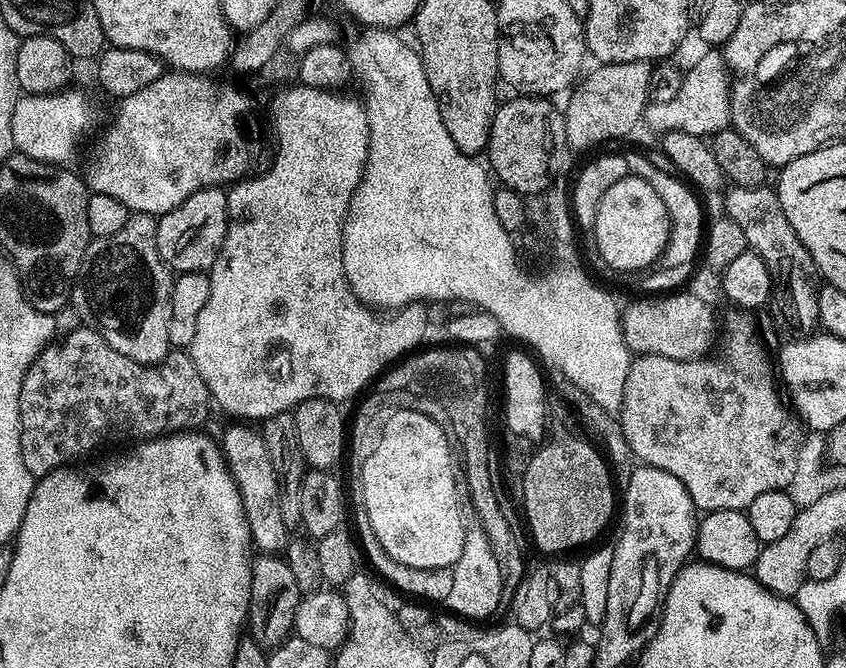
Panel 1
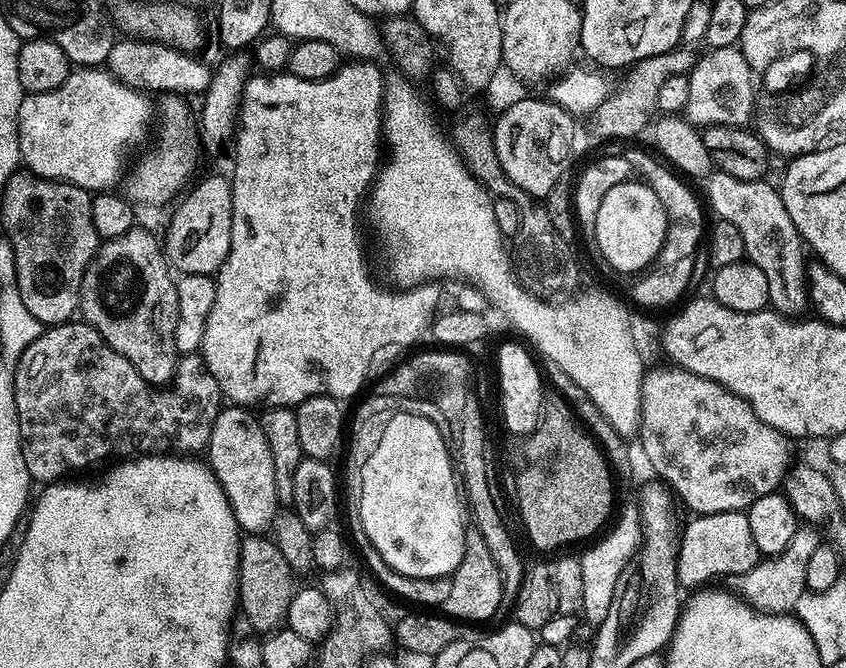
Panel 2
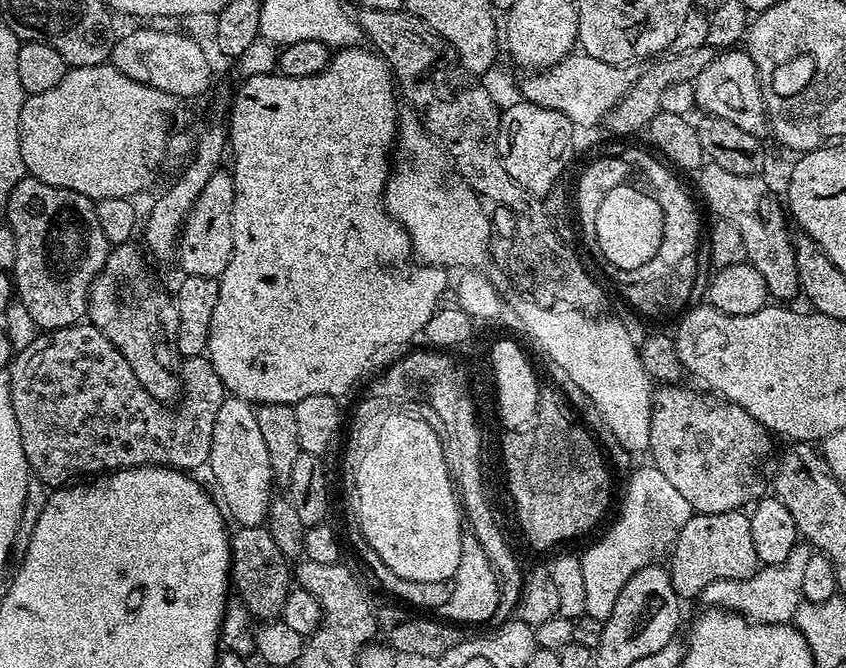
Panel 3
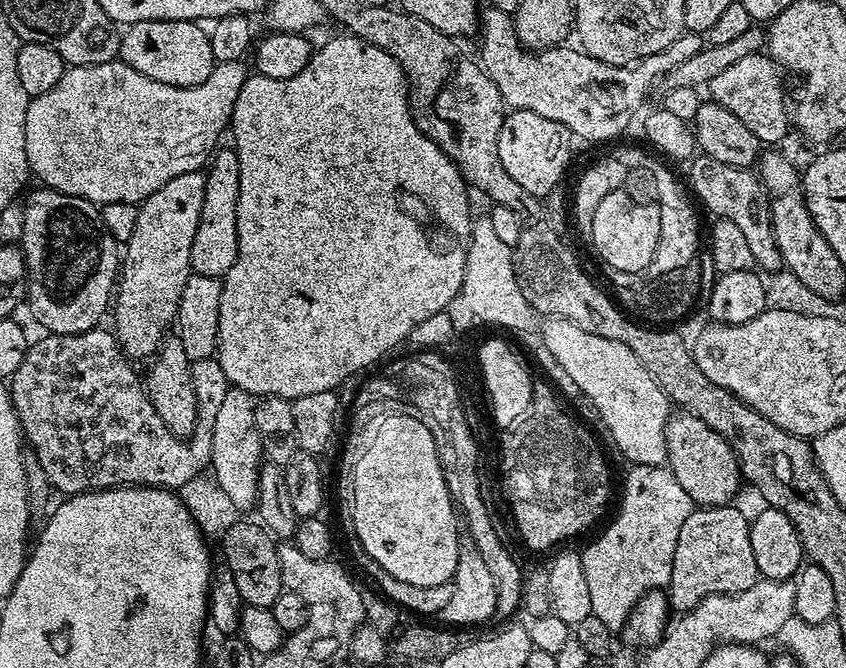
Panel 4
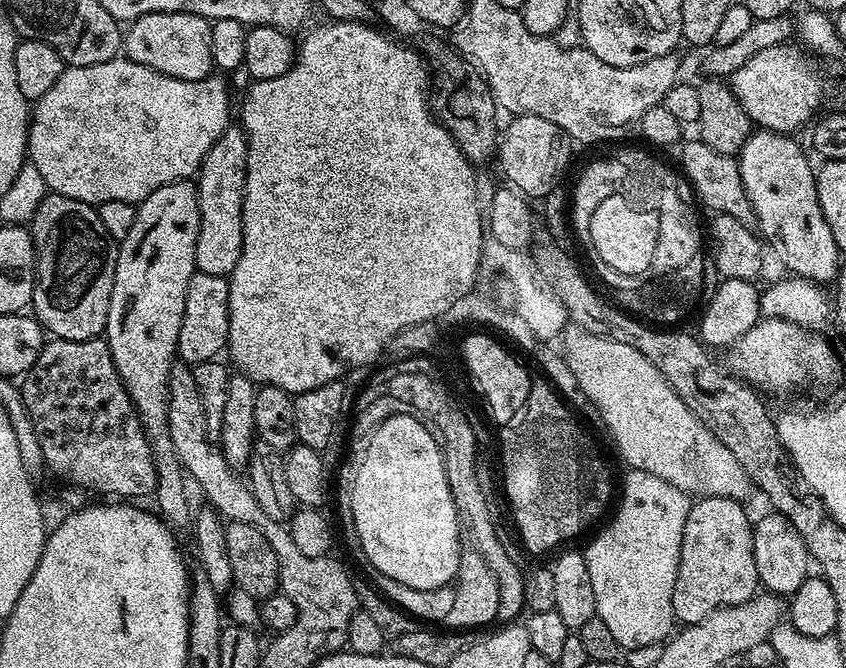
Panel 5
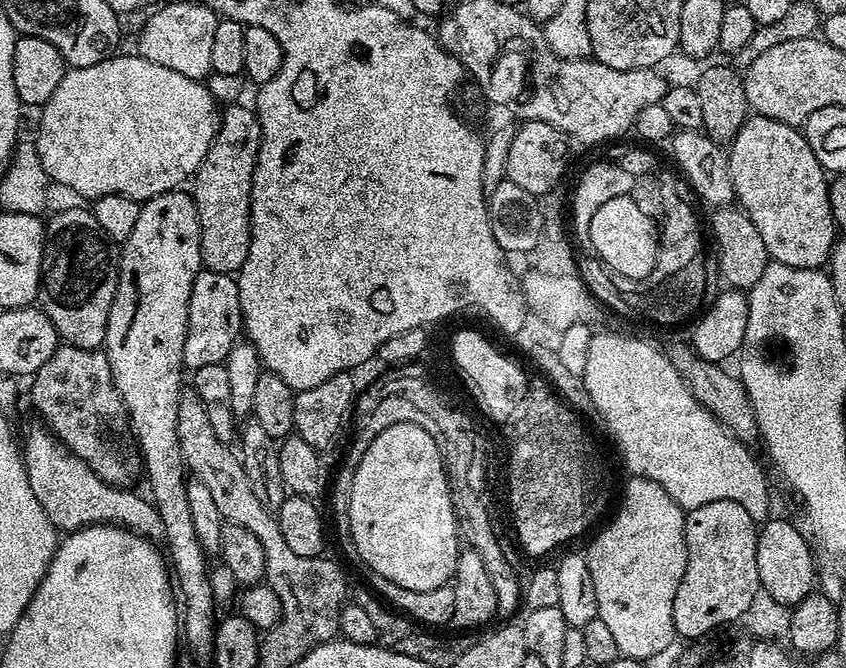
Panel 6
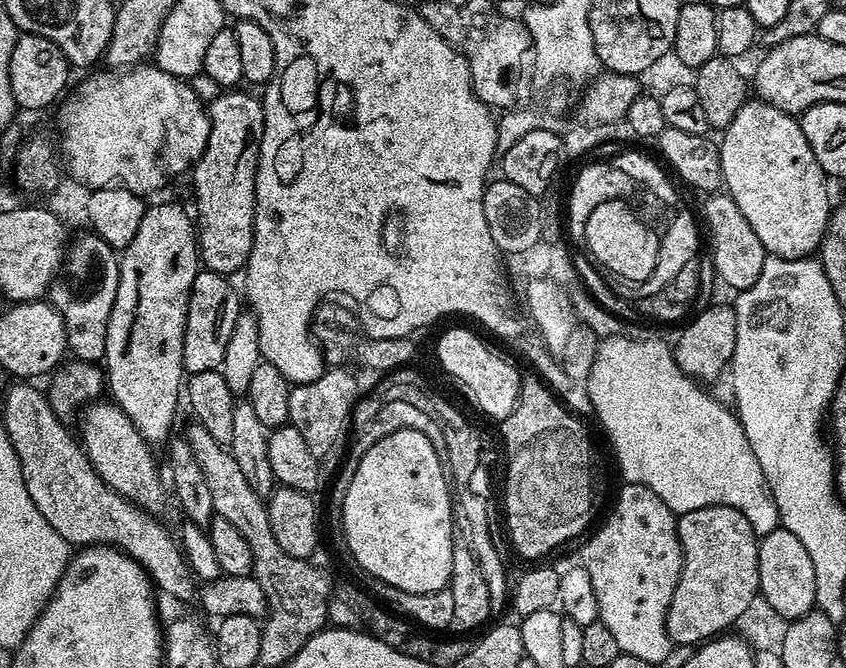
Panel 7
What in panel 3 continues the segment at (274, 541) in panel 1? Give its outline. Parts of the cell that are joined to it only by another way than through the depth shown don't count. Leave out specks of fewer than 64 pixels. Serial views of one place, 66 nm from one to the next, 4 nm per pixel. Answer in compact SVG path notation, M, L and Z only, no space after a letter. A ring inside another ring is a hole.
M229 395L222 402L218 418L214 418L214 438L210 442L206 464L208 468L212 467L212 476L224 495L227 515L231 519L233 516L239 527L261 527L268 519L268 508L274 499L274 481L270 450L266 450L262 429L258 427L256 408L247 400Z

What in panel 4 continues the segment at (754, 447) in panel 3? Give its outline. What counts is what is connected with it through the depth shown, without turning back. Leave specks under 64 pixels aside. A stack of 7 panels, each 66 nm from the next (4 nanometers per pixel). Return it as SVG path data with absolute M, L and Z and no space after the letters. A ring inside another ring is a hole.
M681 411L673 415L666 426L666 450L668 458L666 467L678 478L678 486L690 494L693 505L715 506L728 504L736 496L742 485L740 461L736 459L736 451L729 446L726 438L710 428L697 416ZM680 415L680 416L676 416Z

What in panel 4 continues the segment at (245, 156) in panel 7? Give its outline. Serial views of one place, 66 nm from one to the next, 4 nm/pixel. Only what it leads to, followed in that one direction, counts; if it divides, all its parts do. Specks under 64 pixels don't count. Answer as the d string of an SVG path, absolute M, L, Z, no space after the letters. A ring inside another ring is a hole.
M231 147L223 148L211 157L210 167L206 172L202 214L198 218L198 230L194 234L194 246L190 250L193 273L217 278L223 278L228 273L238 254L238 154Z

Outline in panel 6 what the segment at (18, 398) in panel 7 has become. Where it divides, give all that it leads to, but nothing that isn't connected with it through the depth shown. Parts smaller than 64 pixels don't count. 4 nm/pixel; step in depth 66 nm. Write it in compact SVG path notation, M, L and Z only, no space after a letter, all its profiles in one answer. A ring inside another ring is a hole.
M47 427L32 428L22 436L24 469L30 478L30 490L38 498L49 525L67 534L87 528L90 524L119 524L153 542L163 541L162 514L147 495L139 496L128 486L108 484L94 470L76 456Z

